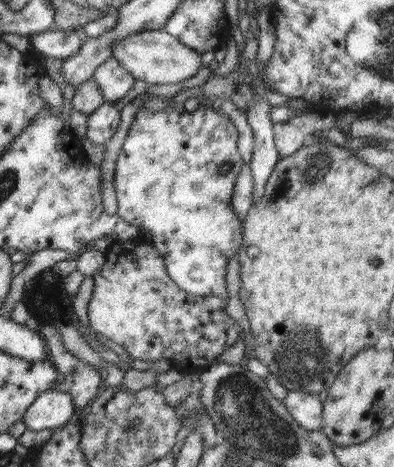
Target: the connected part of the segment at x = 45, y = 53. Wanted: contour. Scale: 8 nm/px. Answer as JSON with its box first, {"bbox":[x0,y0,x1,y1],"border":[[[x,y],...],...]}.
{"bbox":[28,29,83,61],"border":[[[54,29],[28,36],[28,39],[34,53],[41,59],[51,56],[62,61],[77,54],[83,44],[81,34]]]}

